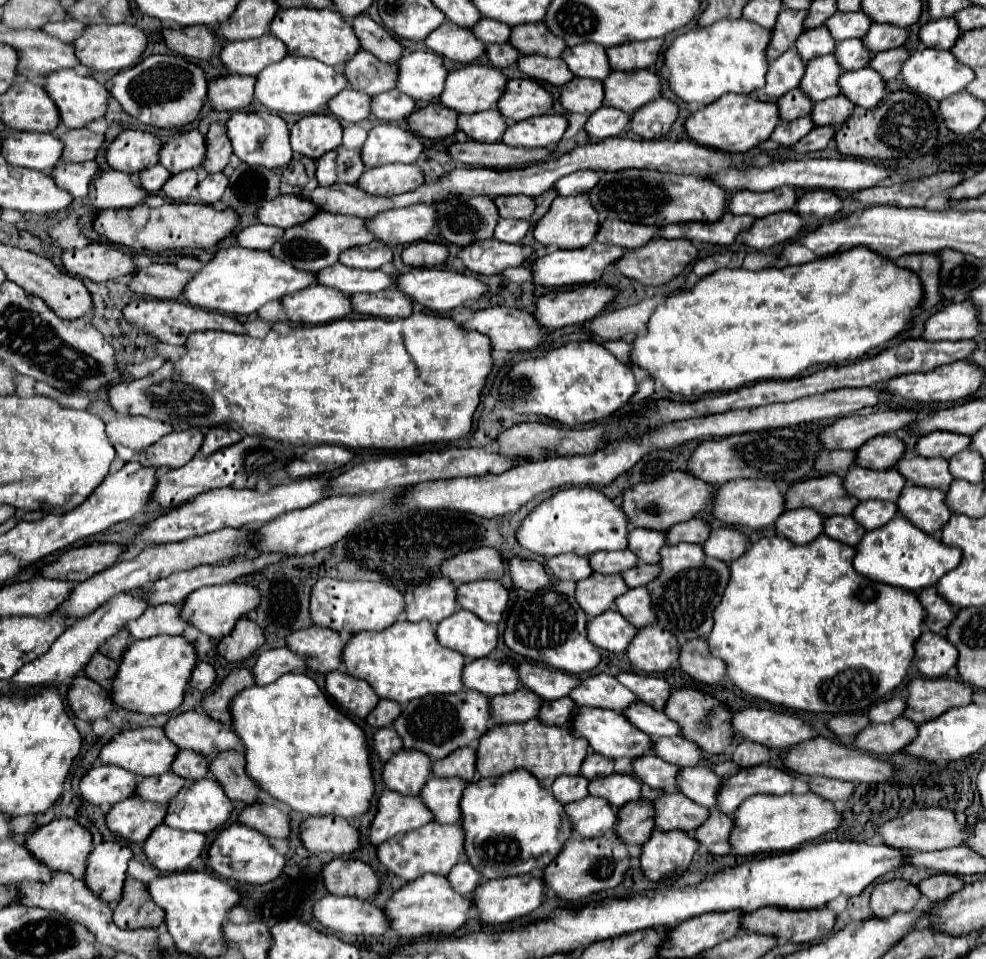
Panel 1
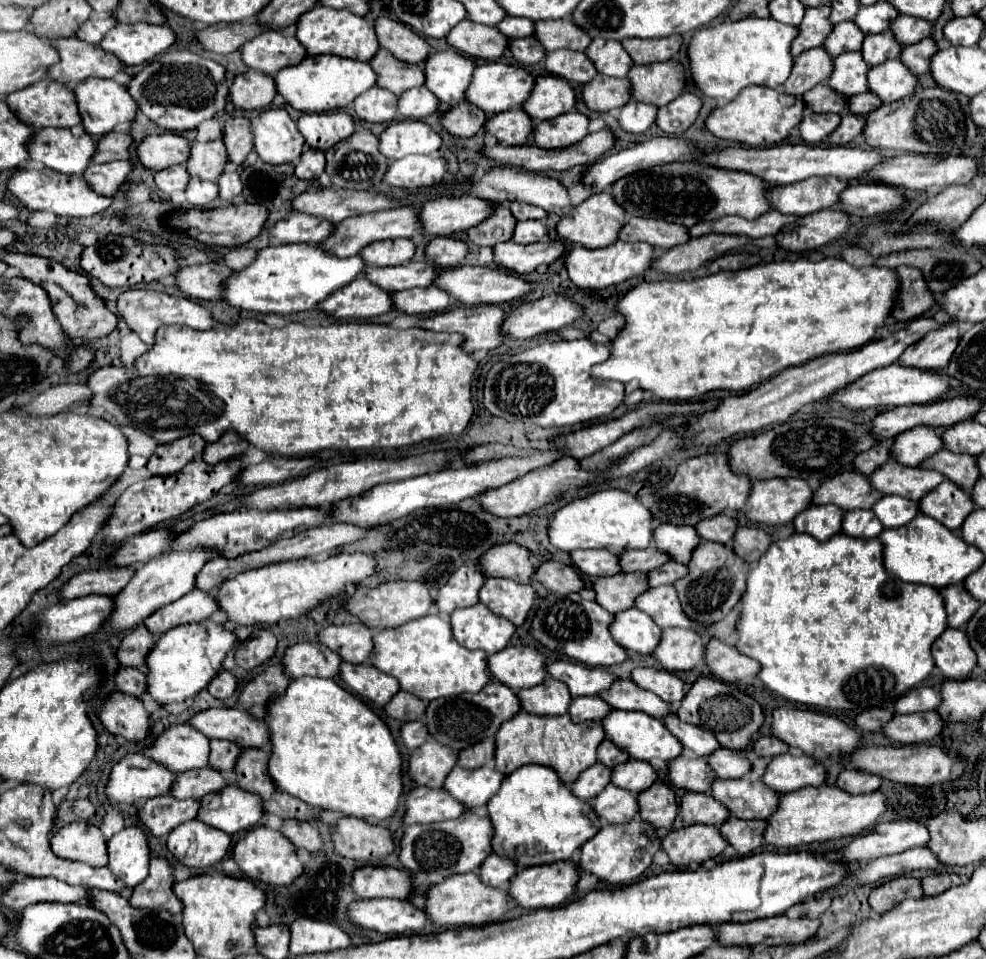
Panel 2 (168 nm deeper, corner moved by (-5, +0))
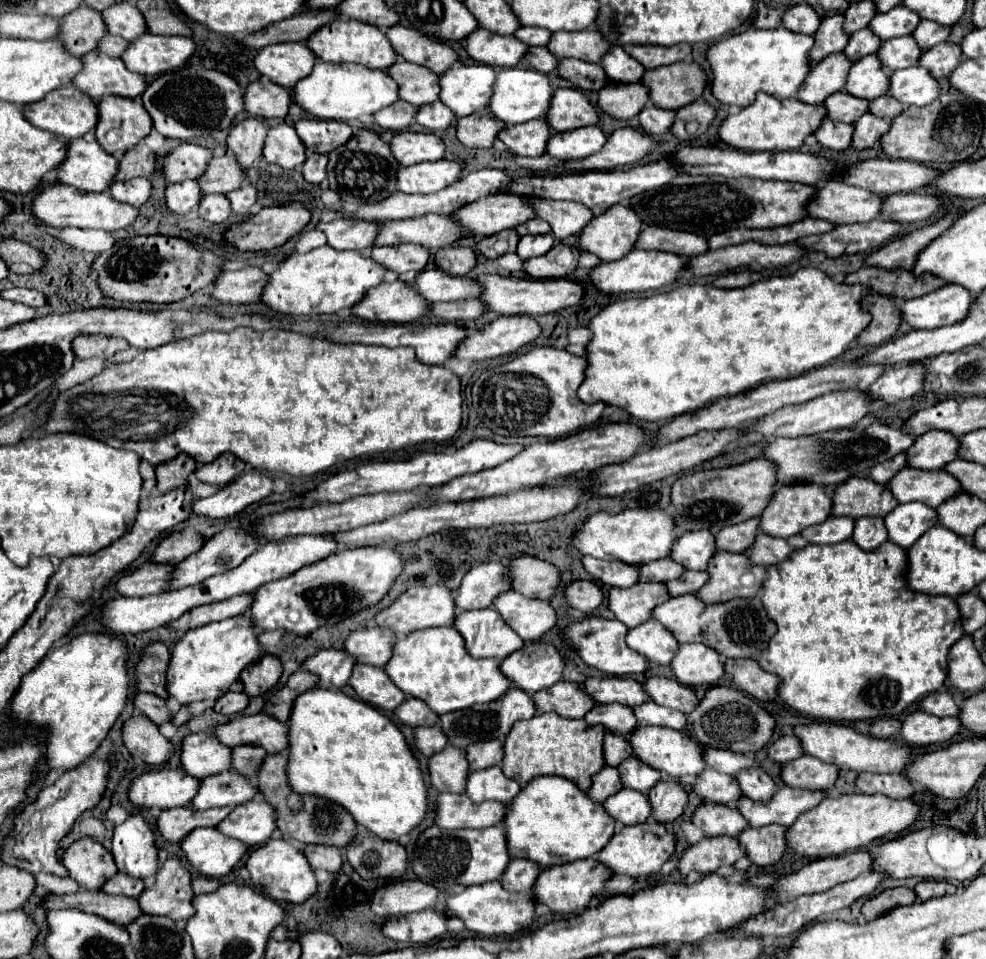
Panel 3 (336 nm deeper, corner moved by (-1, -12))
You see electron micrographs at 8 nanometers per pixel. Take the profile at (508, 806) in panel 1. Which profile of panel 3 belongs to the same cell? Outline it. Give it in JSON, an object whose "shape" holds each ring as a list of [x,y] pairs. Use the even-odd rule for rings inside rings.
{"shape":[[[540,776],[510,802],[504,826],[512,858],[528,858],[548,868],[556,858],[572,862],[598,854],[614,836],[616,822],[606,814],[602,804],[588,798],[572,780],[562,776]]]}

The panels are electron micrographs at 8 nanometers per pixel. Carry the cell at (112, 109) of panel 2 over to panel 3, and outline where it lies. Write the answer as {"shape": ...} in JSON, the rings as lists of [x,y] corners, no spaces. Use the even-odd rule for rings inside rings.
{"shape":[[[106,96],[98,102],[98,114],[96,140],[106,152],[116,156],[142,142],[152,130],[150,114],[136,98]]]}

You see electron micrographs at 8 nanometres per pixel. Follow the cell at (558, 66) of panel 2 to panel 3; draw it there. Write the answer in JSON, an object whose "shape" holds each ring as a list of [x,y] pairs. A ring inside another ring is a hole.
{"shape":[[[576,58],[560,60],[558,72],[584,92],[594,92],[594,90],[598,92],[608,84],[608,76],[604,74],[604,68],[600,64],[582,62]]]}

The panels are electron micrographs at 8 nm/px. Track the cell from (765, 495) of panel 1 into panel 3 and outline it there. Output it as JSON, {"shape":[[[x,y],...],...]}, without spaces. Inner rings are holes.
{"shape":[[[792,484],[792,486],[778,486],[774,498],[770,500],[766,512],[760,516],[760,532],[778,536],[778,538],[790,538],[794,534],[800,534],[804,528],[822,524],[832,514],[832,498],[824,492],[818,484]]]}

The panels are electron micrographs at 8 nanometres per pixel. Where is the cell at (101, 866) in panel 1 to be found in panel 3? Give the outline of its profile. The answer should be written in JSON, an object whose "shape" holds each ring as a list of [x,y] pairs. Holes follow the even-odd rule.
{"shape":[[[140,812],[114,828],[112,856],[118,870],[134,878],[148,878],[158,872],[156,838]]]}

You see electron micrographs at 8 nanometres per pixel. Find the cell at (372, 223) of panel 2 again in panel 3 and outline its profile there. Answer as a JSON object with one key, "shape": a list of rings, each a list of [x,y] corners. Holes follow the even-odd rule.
{"shape":[[[426,214],[420,218],[410,220],[396,220],[386,222],[380,226],[376,246],[390,246],[390,244],[420,244],[428,250],[438,250],[452,246],[462,236],[462,228],[450,220],[450,214],[438,216],[438,214]]]}

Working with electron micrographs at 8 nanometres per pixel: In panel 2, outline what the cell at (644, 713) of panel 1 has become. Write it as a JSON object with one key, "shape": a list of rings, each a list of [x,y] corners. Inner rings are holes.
{"shape":[[[676,714],[674,716],[664,716],[662,722],[666,724],[666,728],[670,728],[670,734],[678,736],[678,742],[684,748],[690,748],[696,756],[706,756],[706,754],[710,754],[712,750],[718,748],[718,742],[714,740],[714,736],[710,732],[682,722]]]}

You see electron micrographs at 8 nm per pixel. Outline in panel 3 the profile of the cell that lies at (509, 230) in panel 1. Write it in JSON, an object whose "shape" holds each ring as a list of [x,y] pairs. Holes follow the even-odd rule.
{"shape":[[[540,234],[540,236],[522,236],[517,245],[517,255],[522,260],[542,256],[554,246],[554,236],[552,234]]]}

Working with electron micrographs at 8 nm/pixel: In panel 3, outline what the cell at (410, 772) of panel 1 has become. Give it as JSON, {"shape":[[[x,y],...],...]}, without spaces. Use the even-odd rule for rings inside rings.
{"shape":[[[446,746],[442,752],[430,758],[430,782],[440,792],[462,794],[466,790],[466,776],[470,764],[464,750]]]}

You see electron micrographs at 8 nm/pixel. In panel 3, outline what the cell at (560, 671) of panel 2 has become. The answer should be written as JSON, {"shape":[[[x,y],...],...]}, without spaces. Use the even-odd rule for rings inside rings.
{"shape":[[[608,676],[608,678],[588,678],[586,680],[586,692],[598,702],[598,704],[644,704],[650,700],[646,696],[646,690],[642,688],[642,682],[634,678],[618,678],[618,676]]]}

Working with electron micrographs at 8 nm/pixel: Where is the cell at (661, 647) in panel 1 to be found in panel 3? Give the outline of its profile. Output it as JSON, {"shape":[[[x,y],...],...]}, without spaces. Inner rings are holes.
{"shape":[[[680,644],[680,650],[672,660],[672,670],[686,686],[714,684],[726,674],[724,660],[706,644]]]}

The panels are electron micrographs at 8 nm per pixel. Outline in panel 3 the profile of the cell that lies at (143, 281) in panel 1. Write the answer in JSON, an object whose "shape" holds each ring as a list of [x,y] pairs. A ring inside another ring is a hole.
{"shape":[[[246,266],[236,272],[222,272],[216,282],[212,296],[226,304],[254,304],[266,288],[266,272],[258,266]]]}

